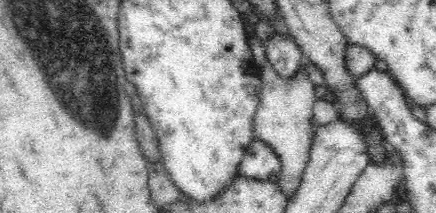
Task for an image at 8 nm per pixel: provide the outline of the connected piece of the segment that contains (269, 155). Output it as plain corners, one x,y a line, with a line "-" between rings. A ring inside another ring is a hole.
255,140
243,154
238,165
238,174
259,181
275,182
279,175
279,156
260,140

